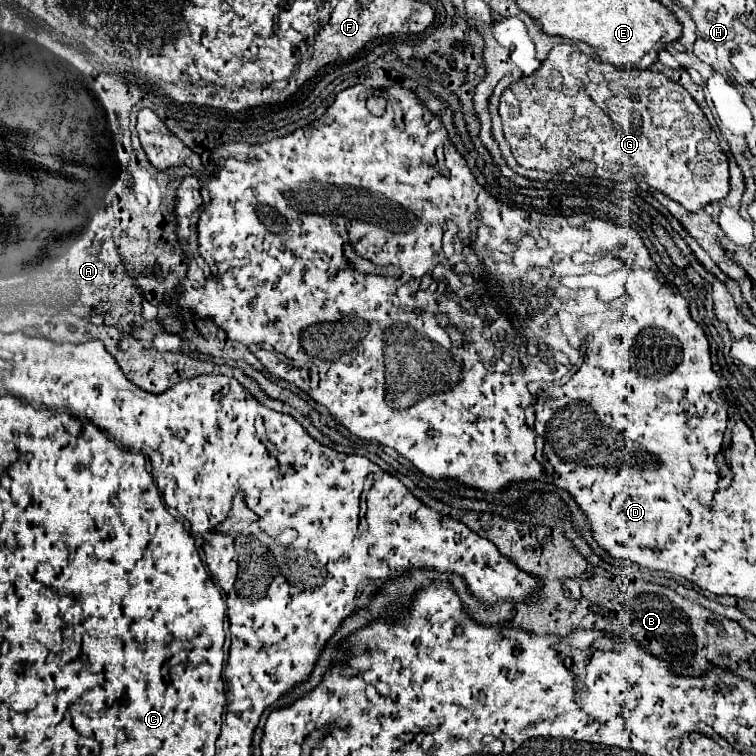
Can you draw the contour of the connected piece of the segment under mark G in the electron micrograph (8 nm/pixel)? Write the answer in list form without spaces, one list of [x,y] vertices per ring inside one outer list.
[[[556,44],[548,58],[542,62],[540,70],[536,70],[532,76],[524,76],[518,82],[510,84],[504,94],[500,96],[500,104],[498,104],[498,112],[502,118],[502,130],[506,136],[506,142],[510,146],[512,156],[516,158],[516,162],[524,168],[532,168],[532,170],[544,170],[550,174],[572,174],[572,176],[594,176],[594,178],[606,178],[606,180],[614,180],[614,182],[644,182],[650,188],[666,194],[668,198],[672,198],[674,202],[682,204],[686,210],[696,212],[712,202],[720,202],[726,198],[728,194],[728,160],[726,154],[720,150],[716,132],[710,128],[702,108],[694,102],[694,98],[676,82],[672,82],[670,78],[666,78],[662,72],[654,72],[654,70],[630,70],[630,68],[616,68],[610,64],[604,64],[600,60],[594,60],[586,54],[582,54],[574,44]]]

